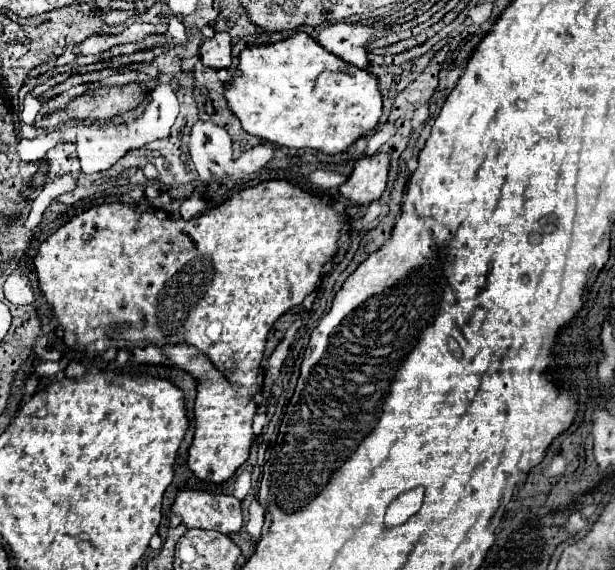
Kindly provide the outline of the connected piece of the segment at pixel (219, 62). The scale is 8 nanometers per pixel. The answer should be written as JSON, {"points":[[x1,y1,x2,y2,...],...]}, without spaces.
{"points":[[216,32,212,38,206,38,200,44,200,60,204,66,214,70,230,68,230,36,226,32]]}

